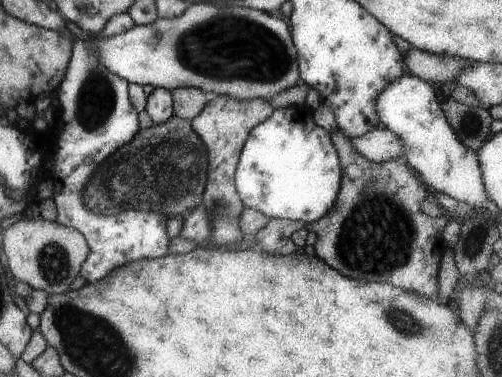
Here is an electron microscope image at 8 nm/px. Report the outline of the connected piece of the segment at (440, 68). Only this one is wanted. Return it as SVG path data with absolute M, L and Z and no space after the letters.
M413 46L403 54L403 56L405 64L409 67L410 72L428 83L449 82L450 80L454 80L458 77L460 71L465 70L465 67L471 65L473 62L460 56L440 55L437 53L422 51Z

